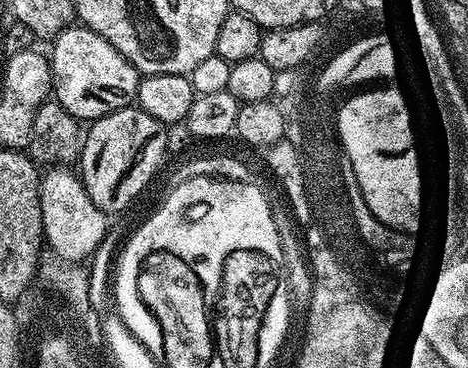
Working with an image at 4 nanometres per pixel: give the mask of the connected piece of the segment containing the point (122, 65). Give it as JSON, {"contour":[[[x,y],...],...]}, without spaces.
{"contour":[[[72,25],[54,36],[51,45],[49,62],[53,95],[76,120],[100,119],[128,106],[138,96],[141,72],[96,31]]]}

